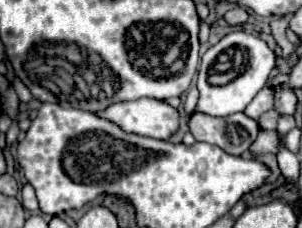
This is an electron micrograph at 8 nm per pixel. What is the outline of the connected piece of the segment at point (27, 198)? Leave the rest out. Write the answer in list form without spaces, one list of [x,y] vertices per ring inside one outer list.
[[[25,185],[25,187],[21,189],[21,203],[23,203],[23,207],[29,209],[29,211],[37,211],[37,209],[39,209],[37,199],[35,199],[35,191],[33,191],[31,185]]]

